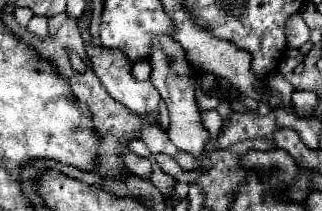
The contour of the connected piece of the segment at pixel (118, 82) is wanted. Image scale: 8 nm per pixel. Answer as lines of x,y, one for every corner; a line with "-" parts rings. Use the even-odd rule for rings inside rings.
95,44
85,46
85,48
87,48
87,54
91,58
91,66
93,66
95,74
99,76
101,84
105,86
105,90
117,102
121,102
123,106
127,106
129,110
133,110
141,118
145,118
145,116
157,116
159,114
161,96
157,94
157,90
155,90
155,86
151,82
135,82
135,78
131,76
131,62
125,58
123,52
119,52
119,50
107,50
107,48
101,48
101,46
95,46

